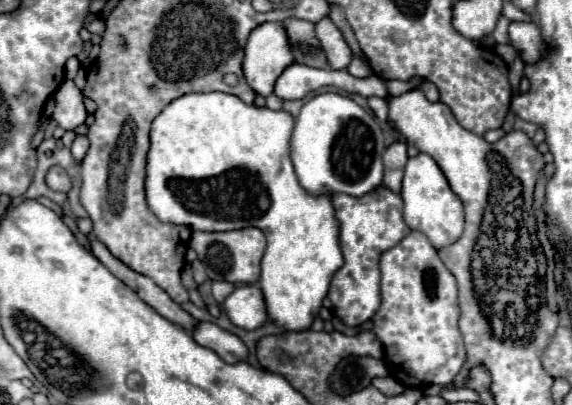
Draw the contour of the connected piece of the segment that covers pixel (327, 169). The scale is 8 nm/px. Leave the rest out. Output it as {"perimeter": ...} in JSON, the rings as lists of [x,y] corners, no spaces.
{"perimeter":[[[322,93],[304,103],[300,109],[300,115],[296,117],[296,125],[290,139],[290,157],[294,163],[294,171],[298,175],[300,185],[310,195],[336,195],[344,193],[350,197],[362,197],[364,193],[372,191],[382,183],[382,153],[384,153],[384,139],[382,129],[374,121],[372,115],[368,115],[358,103],[354,103],[350,97],[338,95],[338,93]]]}

